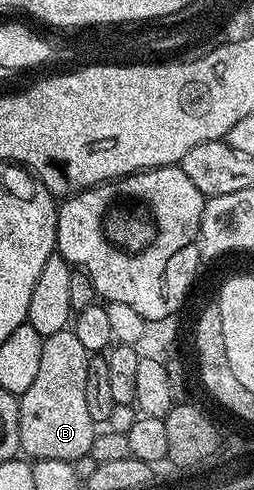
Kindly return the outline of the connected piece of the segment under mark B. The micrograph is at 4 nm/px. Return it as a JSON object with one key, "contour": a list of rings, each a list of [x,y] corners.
{"contour":[[[72,330],[44,337],[35,382],[20,393],[17,405],[20,451],[26,457],[33,460],[75,461],[89,455],[95,435],[95,425],[87,410],[87,366],[90,355]]]}

